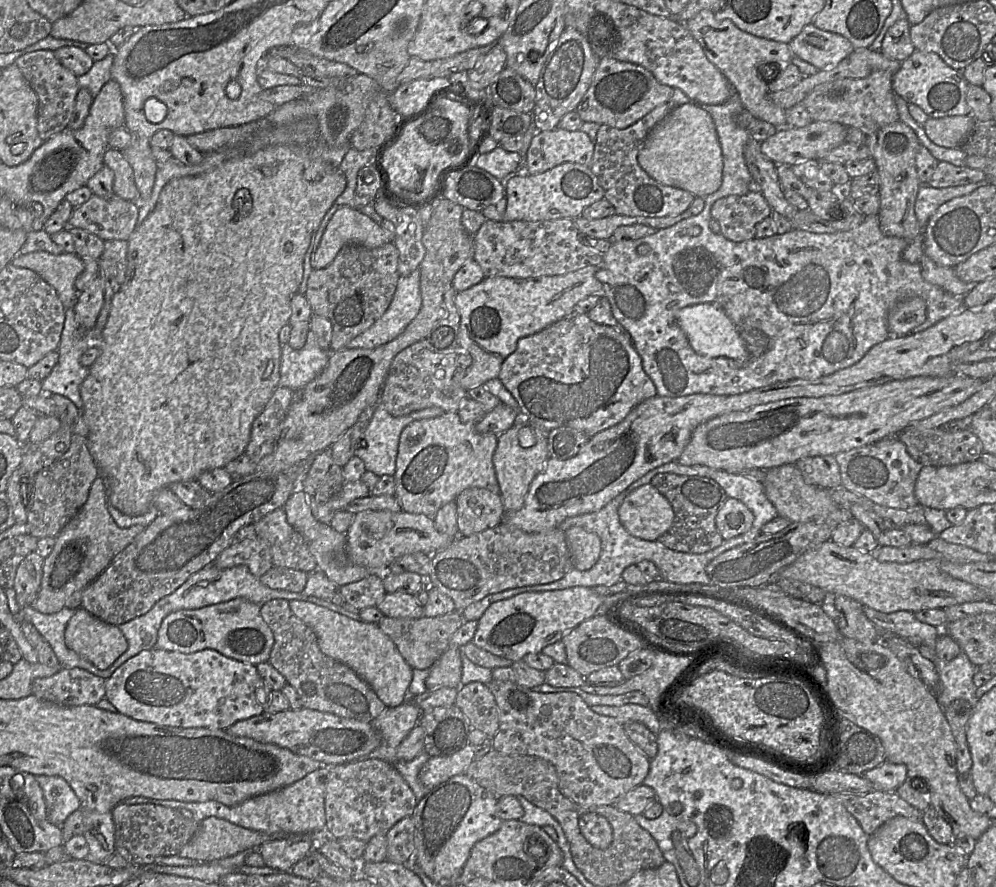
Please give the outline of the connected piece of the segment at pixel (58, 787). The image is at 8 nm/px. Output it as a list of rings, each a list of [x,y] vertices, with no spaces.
[[[35,776],[42,790],[48,820],[61,827],[67,817],[81,808],[81,802],[67,781],[60,776]]]

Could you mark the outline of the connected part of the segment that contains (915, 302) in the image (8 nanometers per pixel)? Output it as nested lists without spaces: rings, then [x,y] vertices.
[[[913,297],[896,304],[888,317],[889,335],[904,336],[923,323],[927,315],[926,302],[920,297]]]

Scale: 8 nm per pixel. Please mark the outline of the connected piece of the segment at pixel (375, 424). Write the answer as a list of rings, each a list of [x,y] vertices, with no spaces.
[[[379,401],[371,420],[363,432],[362,438],[355,448],[355,455],[363,460],[366,470],[375,473],[379,477],[383,475],[393,476],[396,469],[397,450],[402,430],[413,421],[435,418],[443,413],[444,411],[439,407],[428,407],[404,416],[393,416],[386,410],[384,404]]]

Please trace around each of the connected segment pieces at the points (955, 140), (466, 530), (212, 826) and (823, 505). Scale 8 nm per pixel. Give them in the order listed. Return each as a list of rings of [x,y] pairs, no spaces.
[[[970,115],[928,117],[923,129],[934,144],[946,148],[960,148],[973,131],[976,123]]]
[[[470,487],[456,497],[459,536],[470,536],[503,521],[504,504],[500,493]]]
[[[208,817],[199,823],[196,834],[178,856],[210,862],[245,850],[255,850],[276,837],[243,828],[221,818]]]
[[[784,464],[766,470],[762,484],[767,498],[776,508],[778,516],[784,517],[790,522],[824,522],[831,512],[841,508],[830,497],[827,489],[807,483],[795,464]]]

